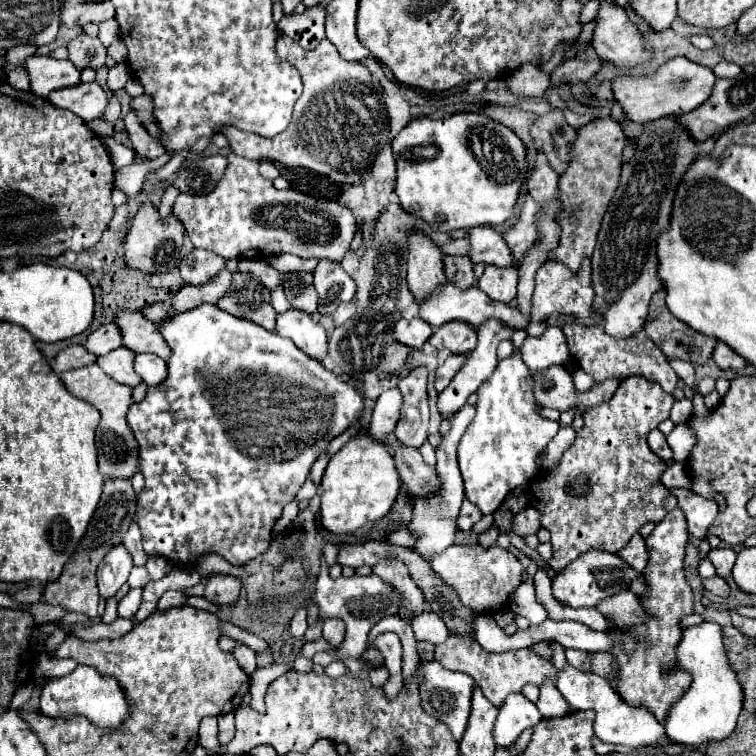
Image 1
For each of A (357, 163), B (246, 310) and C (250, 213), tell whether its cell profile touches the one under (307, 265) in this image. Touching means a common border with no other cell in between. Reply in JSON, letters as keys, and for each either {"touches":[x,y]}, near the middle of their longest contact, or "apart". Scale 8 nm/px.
{"A":"apart","B":"apart","C":{"touches":[293,255]}}

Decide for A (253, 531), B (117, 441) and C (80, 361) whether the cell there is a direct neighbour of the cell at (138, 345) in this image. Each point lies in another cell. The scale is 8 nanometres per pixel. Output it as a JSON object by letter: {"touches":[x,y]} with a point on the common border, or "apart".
{"A":{"touches":[166,342]},"B":"apart","C":"apart"}

